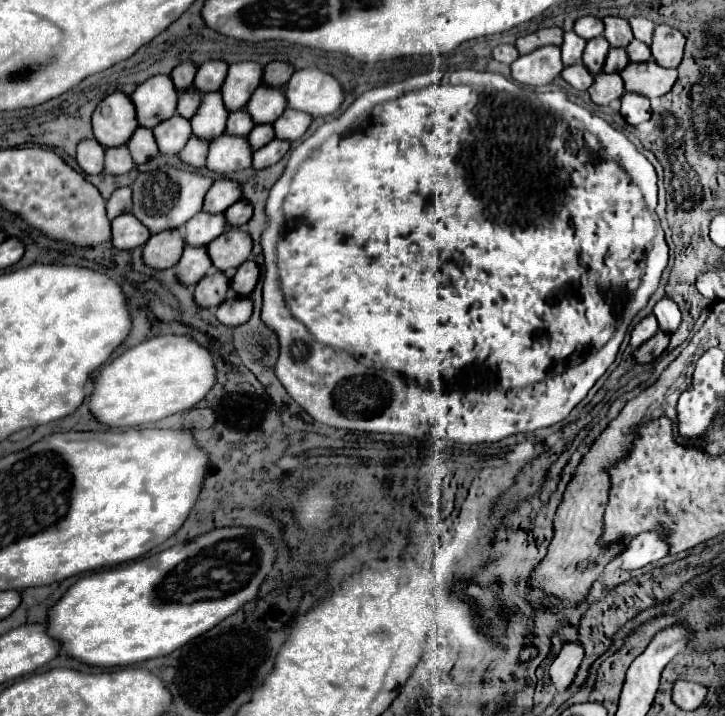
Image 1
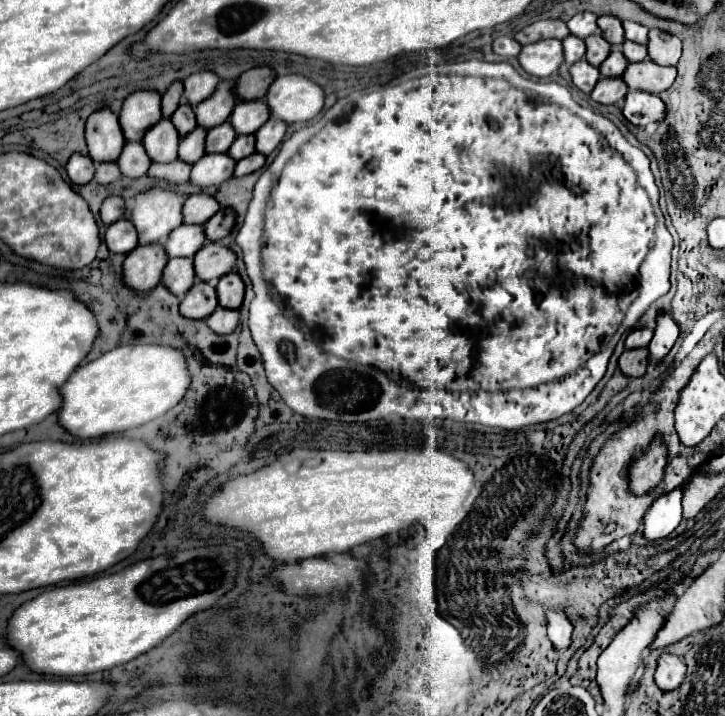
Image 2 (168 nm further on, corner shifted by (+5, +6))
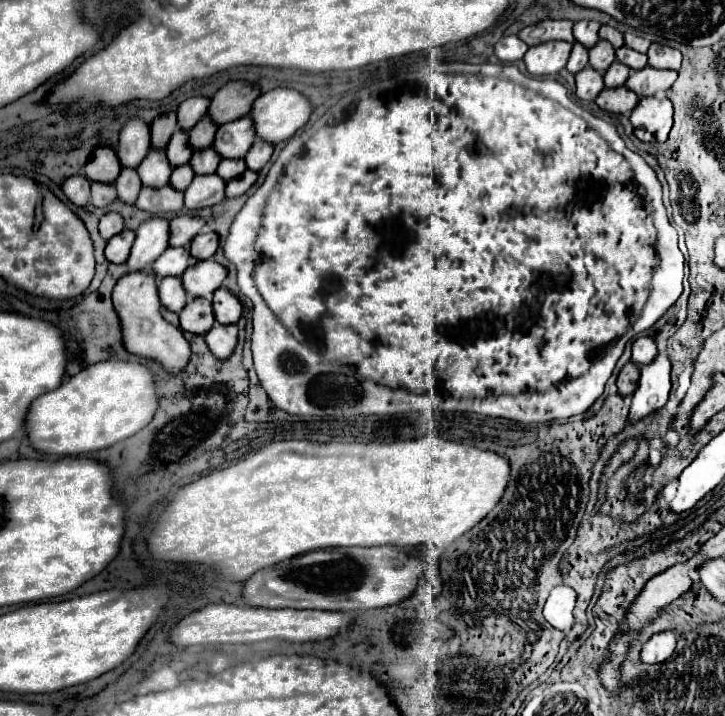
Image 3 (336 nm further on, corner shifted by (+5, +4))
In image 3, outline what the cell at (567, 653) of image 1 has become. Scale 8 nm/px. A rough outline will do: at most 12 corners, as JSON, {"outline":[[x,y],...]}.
{"outline":[[557,585],[545,603],[545,619],[561,631],[573,627],[577,593]]}

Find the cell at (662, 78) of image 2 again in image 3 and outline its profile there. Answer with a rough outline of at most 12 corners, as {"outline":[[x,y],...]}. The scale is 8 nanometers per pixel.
{"outline":[[643,67],[633,71],[627,87],[639,97],[665,93],[677,71]]}

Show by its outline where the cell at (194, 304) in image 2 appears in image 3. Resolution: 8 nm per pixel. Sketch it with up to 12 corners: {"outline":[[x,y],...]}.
{"outline":[[193,299],[179,313],[181,329],[205,335],[215,321],[209,299]]}

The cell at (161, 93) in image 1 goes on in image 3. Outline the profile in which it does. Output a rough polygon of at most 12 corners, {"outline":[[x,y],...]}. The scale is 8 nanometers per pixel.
{"outline":[[131,119],[119,133],[121,167],[137,167],[151,149],[149,125]]}

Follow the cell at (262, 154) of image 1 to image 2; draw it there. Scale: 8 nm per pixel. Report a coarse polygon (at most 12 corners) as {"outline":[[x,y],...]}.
{"outline":[[253,153],[237,163],[235,175],[261,169],[267,161],[263,153]]}

